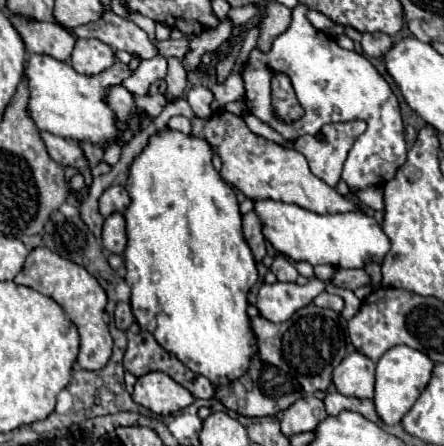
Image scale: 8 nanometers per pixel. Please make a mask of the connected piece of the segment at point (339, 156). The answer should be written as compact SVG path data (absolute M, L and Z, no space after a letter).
M362 120L328 124L322 128L324 140L318 140L316 136L300 136L294 142L294 150L304 154L312 174L316 174L328 186L336 186L348 150L364 130L366 126Z

